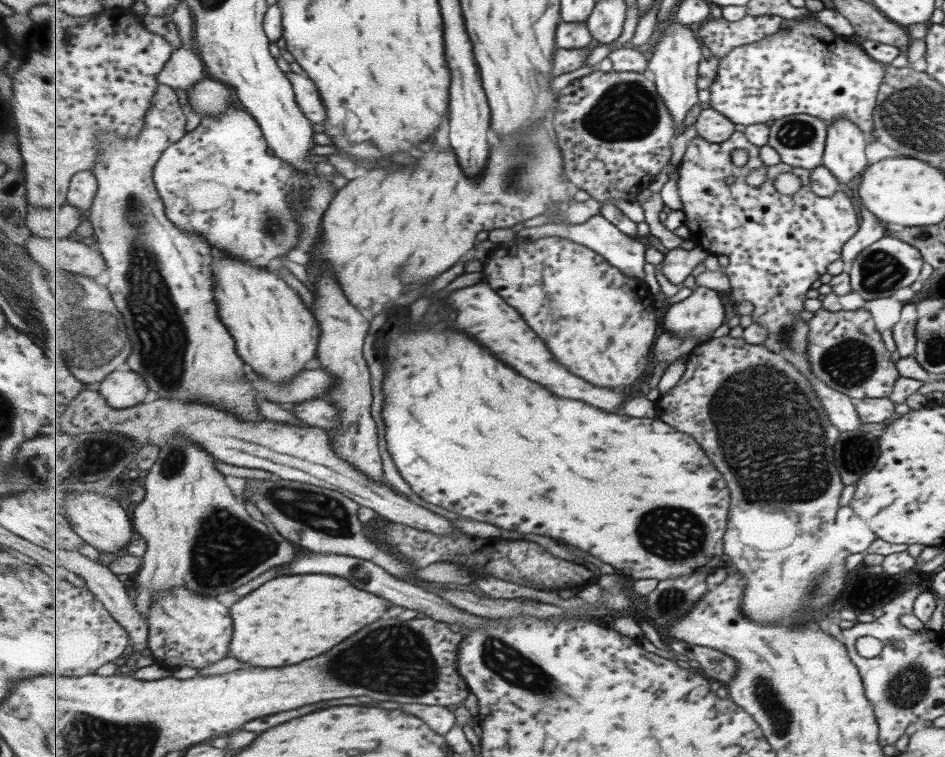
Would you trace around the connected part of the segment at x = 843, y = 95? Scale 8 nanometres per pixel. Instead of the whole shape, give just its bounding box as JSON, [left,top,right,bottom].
[709,5,884,143]

